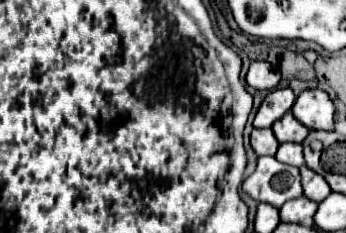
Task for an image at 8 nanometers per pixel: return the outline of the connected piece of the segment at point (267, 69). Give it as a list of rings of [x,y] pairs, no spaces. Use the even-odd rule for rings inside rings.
[[[254,61],[246,73],[246,81],[254,89],[274,89],[280,83],[280,71],[268,61]]]

